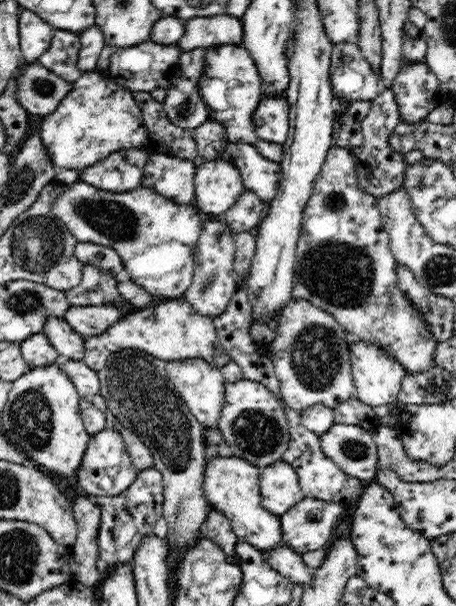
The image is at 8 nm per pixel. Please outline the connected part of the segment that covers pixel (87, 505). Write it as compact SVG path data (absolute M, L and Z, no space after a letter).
M77 496L71 512L78 526L76 541L71 547L72 574L74 581L92 588L102 577L97 569L100 508L87 497Z

